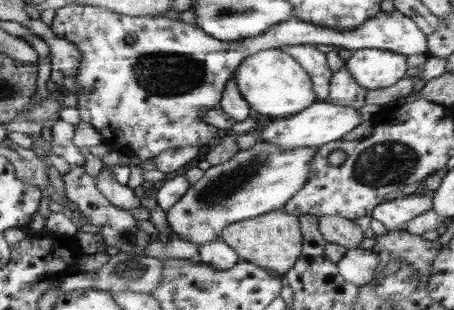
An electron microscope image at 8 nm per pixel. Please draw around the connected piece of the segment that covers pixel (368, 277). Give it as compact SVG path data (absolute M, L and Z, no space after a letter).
M349 249L337 263L339 273L355 285L374 283L378 279L381 259L369 249Z

